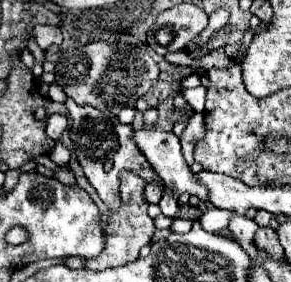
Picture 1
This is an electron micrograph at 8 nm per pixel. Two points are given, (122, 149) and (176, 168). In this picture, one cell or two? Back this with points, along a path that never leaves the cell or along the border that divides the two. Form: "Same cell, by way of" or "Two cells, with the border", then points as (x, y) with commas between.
Two cells, with the border (134, 130), (130, 140), (145, 156), (146, 162), (149, 162), (153, 171), (160, 175), (167, 188), (167, 193), (165, 193)

